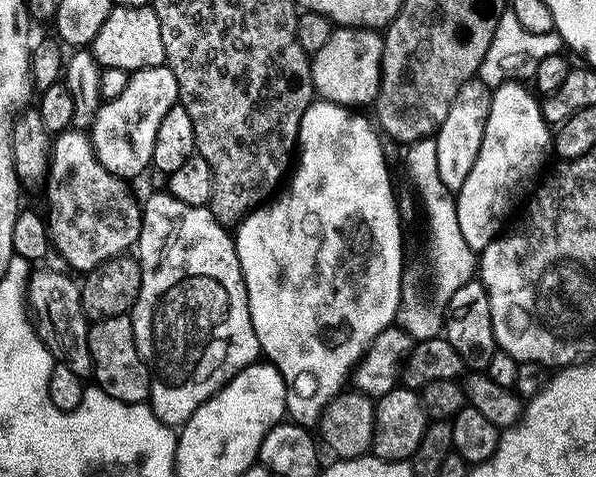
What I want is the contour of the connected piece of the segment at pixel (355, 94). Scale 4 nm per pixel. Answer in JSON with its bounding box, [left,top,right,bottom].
[307,26,385,109]

